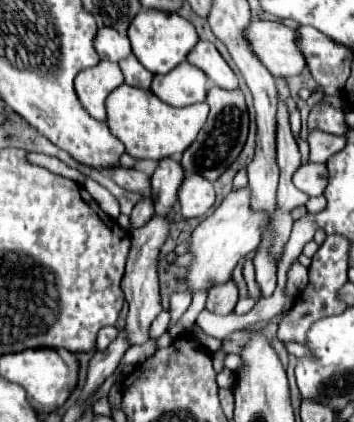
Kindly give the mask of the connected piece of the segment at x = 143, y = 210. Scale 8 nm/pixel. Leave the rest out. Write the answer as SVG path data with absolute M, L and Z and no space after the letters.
M144 196L144 198L140 198L140 200L136 202L130 220L132 220L132 226L138 228L138 226L146 224L152 216L154 216L154 204L152 204L152 198Z

